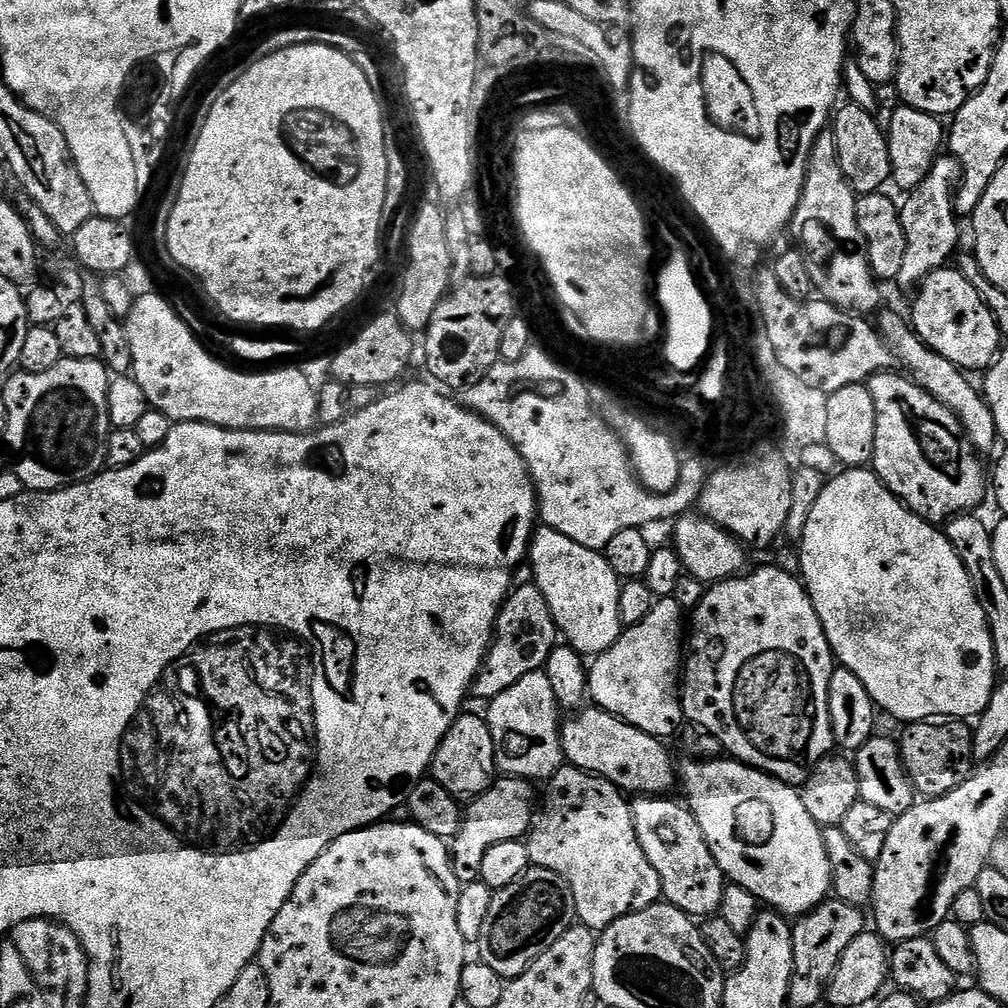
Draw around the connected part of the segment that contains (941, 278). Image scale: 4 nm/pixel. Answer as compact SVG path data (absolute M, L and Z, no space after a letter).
M952 266L939 268L934 270L934 274L930 274L924 279L915 296L916 301L912 304L910 323L920 335L920 341L927 348L932 348L939 356L946 358L961 370L969 370L968 368L987 370L992 367L992 363L996 361L996 357L1002 351L1002 345L1000 345L1002 337L996 325L994 314L986 306L986 302L978 294L978 290L965 276Z

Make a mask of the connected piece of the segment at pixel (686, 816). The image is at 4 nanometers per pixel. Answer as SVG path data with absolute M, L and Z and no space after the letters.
M640 794L631 801L634 830L638 834L638 842L646 854L646 858L650 858L650 866L654 866L654 870L658 870L660 891L667 903L693 918L715 916L722 906L726 883L724 871L718 866L718 862L714 862L714 854L710 854L706 834L702 834L702 826L698 826L692 811L681 801L679 804L676 800L668 799L672 798L665 798L663 795L646 796Z

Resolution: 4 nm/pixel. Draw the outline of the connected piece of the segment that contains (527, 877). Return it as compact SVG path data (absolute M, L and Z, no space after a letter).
M529 867L514 883L493 895L490 914L486 914L486 926L482 926L478 941L479 959L505 981L514 980L576 923L574 894L566 878L554 874L554 870Z

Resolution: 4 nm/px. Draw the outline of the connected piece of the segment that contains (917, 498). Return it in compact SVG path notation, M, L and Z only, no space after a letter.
M885 370L867 380L870 398L874 398L874 454L871 467L880 481L911 512L929 522L947 522L953 516L971 513L990 492L990 476L984 472L981 453L977 452L962 422L942 402L920 388L907 375L896 370Z

